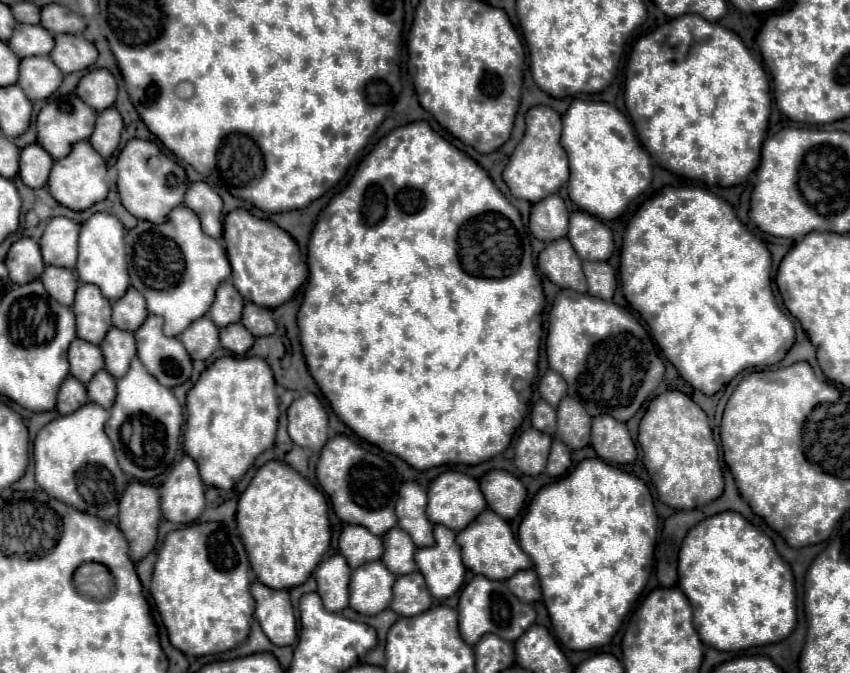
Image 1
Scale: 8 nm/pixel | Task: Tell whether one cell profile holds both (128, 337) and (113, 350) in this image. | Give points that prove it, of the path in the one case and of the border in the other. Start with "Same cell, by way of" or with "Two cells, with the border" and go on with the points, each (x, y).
Same cell, by way of (115, 343)

